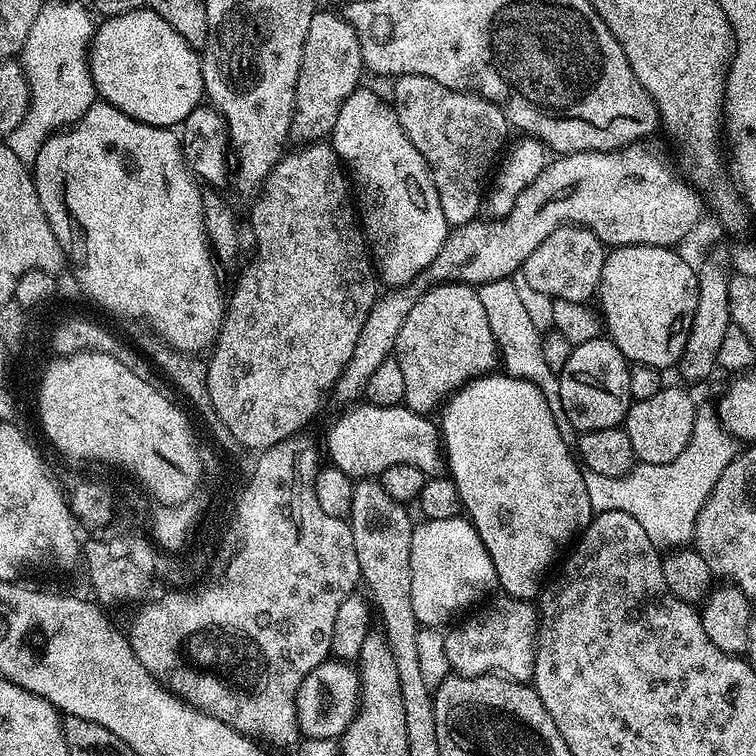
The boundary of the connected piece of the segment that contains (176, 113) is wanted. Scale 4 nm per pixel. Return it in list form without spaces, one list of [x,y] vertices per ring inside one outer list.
[[[150,7],[130,10],[126,14],[107,17],[104,25],[97,27],[94,32],[90,49],[92,65],[92,81],[96,84],[99,99],[105,104],[113,104],[122,114],[134,118],[143,124],[172,128],[183,124],[193,110],[201,107],[204,95],[204,79],[200,65],[201,53],[191,48],[161,16]]]

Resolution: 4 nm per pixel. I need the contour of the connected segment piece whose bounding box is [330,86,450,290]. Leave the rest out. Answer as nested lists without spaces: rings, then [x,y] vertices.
[[[367,86],[357,88],[354,94],[350,94],[350,98],[346,98],[346,102],[342,102],[342,110],[338,110],[338,122],[334,122],[330,143],[343,167],[350,173],[355,191],[357,188],[364,199],[361,204],[359,201],[358,216],[379,279],[383,283],[385,280],[389,284],[387,287],[392,290],[411,285],[417,276],[423,274],[424,268],[430,266],[434,258],[438,258],[438,250],[442,250],[450,231],[427,162],[403,132],[393,105],[388,102],[383,104]]]

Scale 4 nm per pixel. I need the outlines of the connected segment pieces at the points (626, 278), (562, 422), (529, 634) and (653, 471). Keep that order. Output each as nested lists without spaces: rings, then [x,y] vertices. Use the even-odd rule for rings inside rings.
[[[622,245],[613,247],[611,251],[605,255],[604,265],[602,266],[602,278],[600,279],[600,287],[598,289],[598,301],[600,300],[600,308],[604,311],[604,324],[608,327],[606,332],[607,339],[613,340],[618,346],[618,350],[622,350],[622,354],[632,364],[645,364],[651,368],[667,370],[668,367],[679,365],[682,350],[686,350],[686,338],[690,334],[690,326],[694,322],[694,310],[698,310],[698,278],[696,277],[697,269],[692,268],[679,256],[678,251],[671,247],[663,248],[656,245]]]
[[[511,278],[494,280],[476,288],[478,299],[486,309],[486,319],[490,321],[490,334],[494,336],[499,363],[504,364],[503,371],[507,375],[530,382],[542,390],[542,398],[546,398],[546,406],[550,406],[550,415],[554,417],[554,426],[558,426],[558,434],[571,441],[577,435],[576,428],[566,418],[566,410],[562,410],[562,394],[558,373],[546,366],[546,358],[542,355],[542,332],[536,329],[529,319],[528,311],[522,306],[521,298]]]
[[[500,598],[497,604],[483,608],[472,614],[477,616],[469,615],[460,622],[465,624],[457,623],[444,632],[449,669],[457,676],[499,674],[509,680],[531,681],[536,653],[537,609],[531,603],[511,598]]]
[[[704,410],[697,411],[689,444],[673,461],[661,465],[637,463],[629,472],[618,478],[606,478],[588,472],[584,481],[593,513],[622,510],[622,514],[630,514],[630,518],[634,518],[641,524],[642,530],[646,530],[646,538],[650,538],[650,542],[654,542],[657,549],[671,550],[687,545],[695,537],[696,519],[706,498],[710,498],[722,470],[726,470],[726,466],[730,466],[730,462],[738,454],[738,448],[735,446],[737,447],[711,415],[708,417]]]

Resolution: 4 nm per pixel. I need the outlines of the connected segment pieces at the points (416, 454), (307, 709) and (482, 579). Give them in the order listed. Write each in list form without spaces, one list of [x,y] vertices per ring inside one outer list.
[[[367,402],[357,403],[349,412],[344,412],[328,428],[328,456],[331,467],[342,470],[342,474],[352,477],[353,481],[378,478],[390,466],[405,464],[406,466],[418,466],[418,470],[424,472],[425,477],[431,478],[442,468],[442,441],[438,428],[432,424],[427,415],[415,412],[403,406],[374,406]]]
[[[335,658],[323,660],[302,682],[296,699],[296,720],[309,740],[336,740],[343,737],[360,710],[361,676],[351,663]]]
[[[463,515],[424,520],[413,527],[410,570],[412,571],[410,602],[414,606],[416,621],[426,628],[440,630],[451,625],[457,618],[475,609],[481,603],[479,600],[491,588],[497,587],[496,571],[490,554],[478,530],[472,525],[471,520]]]

